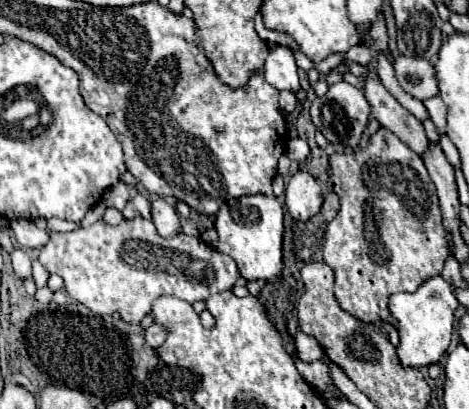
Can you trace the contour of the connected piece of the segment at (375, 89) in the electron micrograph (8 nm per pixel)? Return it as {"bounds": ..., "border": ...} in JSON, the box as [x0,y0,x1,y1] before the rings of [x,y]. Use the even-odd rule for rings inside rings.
{"bounds":[365,77,427,155],"border":[[[367,77],[365,79],[365,97],[371,105],[371,111],[375,119],[381,123],[381,127],[395,133],[403,143],[411,147],[417,155],[423,155],[427,151],[427,135],[423,129],[423,123],[417,121],[381,83],[379,77]]]}

